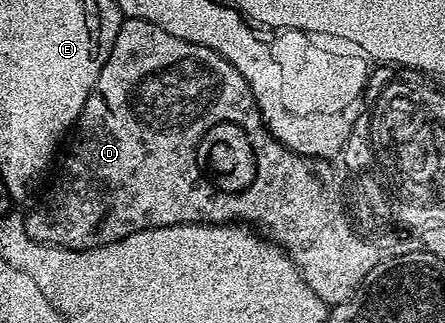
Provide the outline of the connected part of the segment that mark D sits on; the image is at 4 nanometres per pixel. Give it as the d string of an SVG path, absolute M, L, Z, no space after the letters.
M124 19L117 30L117 38L113 42L113 50L109 50L109 58L105 58L105 66L97 78L95 88L89 94L85 106L75 122L73 135L70 137L65 151L57 164L57 171L53 179L46 185L42 193L43 201L35 209L27 212L29 218L29 237L42 244L52 244L58 248L99 248L107 240L119 240L134 232L146 228L164 228L167 224L230 224L242 222L247 226L254 226L266 239L276 243L286 250L288 258L297 266L301 278L328 306L345 302L363 284L363 279L369 274L368 269L377 262L379 255L375 248L360 243L350 234L347 221L343 218L339 203L319 204L319 196L315 196L315 164L319 160L319 172L323 172L326 162L317 156L302 156L290 152L286 146L276 140L267 130L263 122L263 115L255 104L255 95L251 92L249 82L233 65L212 48L197 46L193 42L185 42L181 38L173 38L173 34L165 34L161 26L153 26L153 22L144 20Z

